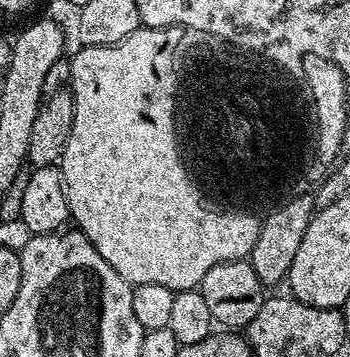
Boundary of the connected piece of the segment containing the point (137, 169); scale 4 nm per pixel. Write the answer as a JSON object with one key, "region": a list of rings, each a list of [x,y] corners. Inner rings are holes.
{"region":[[[140,26],[129,38],[125,38],[119,44],[113,46],[86,46],[80,47],[79,53],[75,57],[70,57],[71,81],[69,91],[75,98],[75,113],[73,114],[73,130],[69,134],[69,142],[63,151],[61,161],[61,171],[63,173],[63,189],[67,199],[67,210],[70,219],[75,220],[74,227],[82,232],[85,238],[125,278],[127,283],[134,286],[136,284],[156,284],[165,286],[171,292],[184,292],[190,288],[198,289],[201,278],[209,270],[213,270],[215,264],[229,262],[230,260],[241,260],[250,257],[253,250],[253,242],[257,242],[255,234],[255,224],[251,220],[242,221],[230,216],[211,216],[203,212],[203,208],[197,207],[197,197],[195,192],[189,191],[187,180],[181,178],[181,170],[173,162],[173,150],[171,149],[171,117],[167,113],[169,104],[169,93],[171,85],[171,48],[175,48],[175,32],[158,32],[156,28],[145,28]]]}

